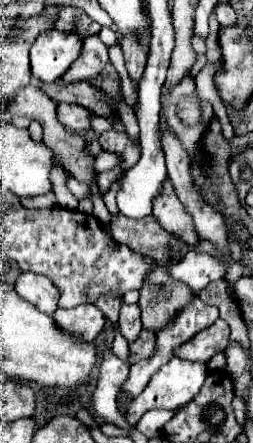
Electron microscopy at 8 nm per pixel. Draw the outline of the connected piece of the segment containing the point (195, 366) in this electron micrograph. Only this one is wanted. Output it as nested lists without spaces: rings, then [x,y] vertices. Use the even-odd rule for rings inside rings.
[[[174,357],[170,359],[164,367],[160,367],[150,383],[146,385],[146,389],[132,401],[132,405],[128,407],[126,411],[126,419],[130,425],[136,425],[138,419],[150,411],[150,409],[178,409],[178,407],[184,407],[188,405],[188,401],[192,401],[192,397],[196,397],[196,393],[200,391],[200,387],[204,385],[208,377],[208,365],[206,363],[200,363],[200,361],[184,361],[180,357]]]

